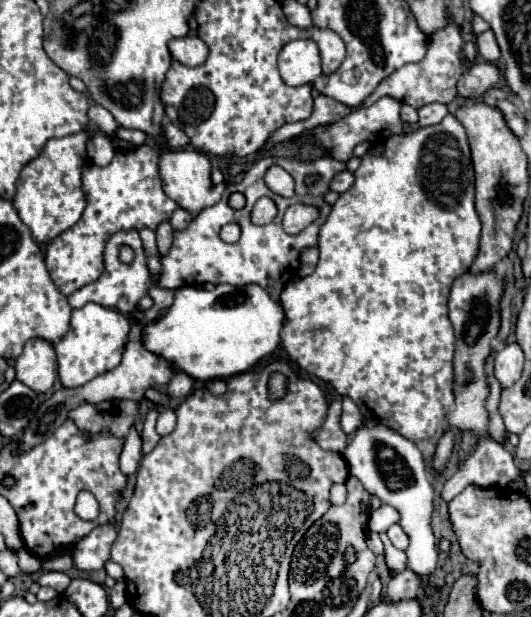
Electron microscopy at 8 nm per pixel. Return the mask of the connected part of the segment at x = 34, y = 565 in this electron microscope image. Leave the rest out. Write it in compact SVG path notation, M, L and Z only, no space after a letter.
M21 548L21 550L17 552L17 556L19 556L19 568L21 568L23 574L35 574L35 572L41 570L39 558L33 556L27 548Z

